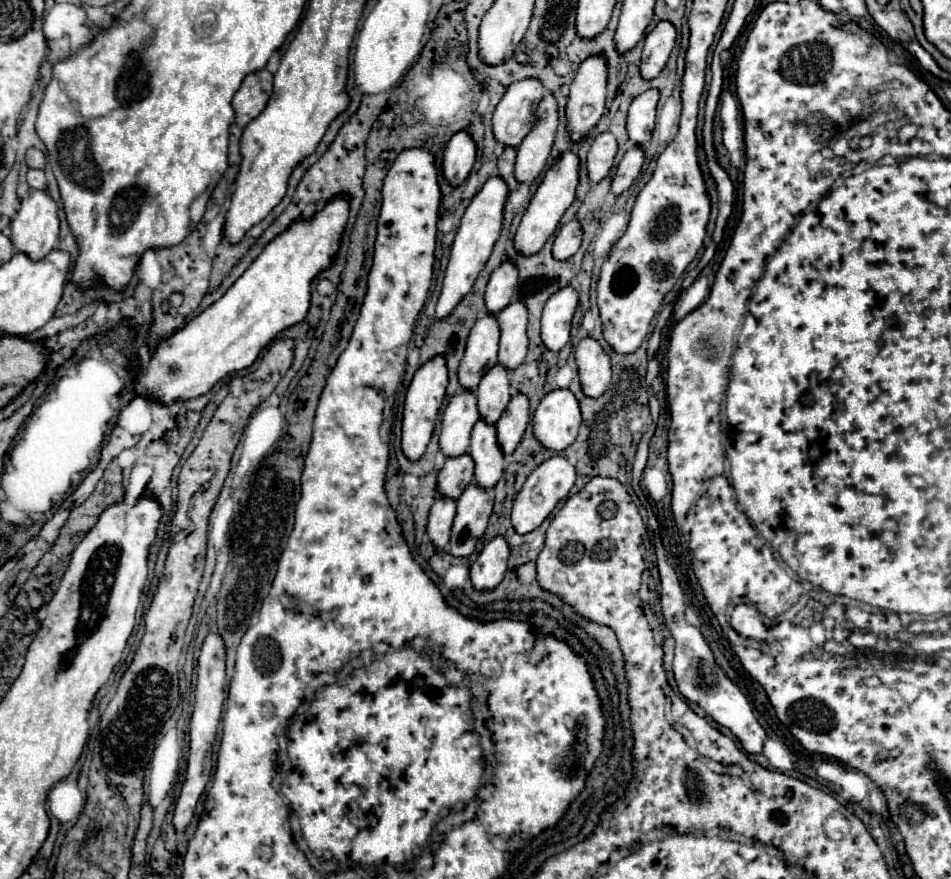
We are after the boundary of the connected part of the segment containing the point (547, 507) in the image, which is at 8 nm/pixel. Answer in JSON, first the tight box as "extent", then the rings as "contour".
{"extent":[511,456,575,534],"contour":[[[553,456],[545,462],[541,462],[525,480],[521,492],[517,494],[515,502],[513,502],[513,510],[511,510],[511,520],[513,520],[513,528],[519,534],[527,534],[531,530],[535,530],[557,506],[557,502],[561,498],[565,498],[569,494],[569,490],[575,484],[575,466],[565,458],[565,456]]]}

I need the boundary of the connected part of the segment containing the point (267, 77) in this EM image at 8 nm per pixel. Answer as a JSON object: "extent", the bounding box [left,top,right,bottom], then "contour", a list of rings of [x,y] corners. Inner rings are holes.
{"extent":[233,70,273,128],"contour":[[[259,70],[249,74],[241,88],[233,96],[235,124],[245,128],[261,110],[265,110],[269,96],[273,94],[273,74],[269,70]]]}

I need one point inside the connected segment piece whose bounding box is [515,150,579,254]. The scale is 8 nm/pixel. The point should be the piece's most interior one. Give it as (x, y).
(557, 189)

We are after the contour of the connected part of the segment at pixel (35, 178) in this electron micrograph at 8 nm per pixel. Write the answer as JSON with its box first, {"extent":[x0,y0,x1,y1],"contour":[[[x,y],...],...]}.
{"extent":[27,170,47,190],"contour":[[[29,170],[27,172],[27,182],[33,190],[43,190],[47,186],[47,180],[45,180],[45,172],[43,170]]]}

